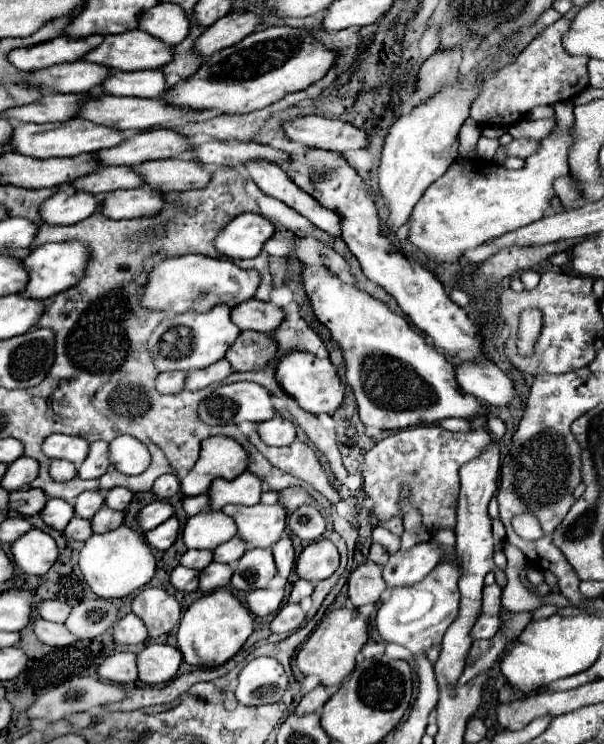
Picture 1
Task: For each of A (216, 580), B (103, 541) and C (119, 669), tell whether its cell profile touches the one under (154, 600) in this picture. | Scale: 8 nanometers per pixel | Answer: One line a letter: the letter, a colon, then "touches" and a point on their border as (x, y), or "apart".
A: apart
B: touches (141, 588)
C: apart

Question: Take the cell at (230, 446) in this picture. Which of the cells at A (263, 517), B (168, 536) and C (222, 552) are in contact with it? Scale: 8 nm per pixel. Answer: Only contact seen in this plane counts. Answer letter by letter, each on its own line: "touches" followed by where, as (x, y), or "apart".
A: apart
B: apart
C: apart

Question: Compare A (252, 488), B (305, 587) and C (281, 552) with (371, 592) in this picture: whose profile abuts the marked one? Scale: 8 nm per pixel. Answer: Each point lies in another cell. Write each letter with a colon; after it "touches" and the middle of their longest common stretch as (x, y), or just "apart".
A: apart
B: apart
C: apart

